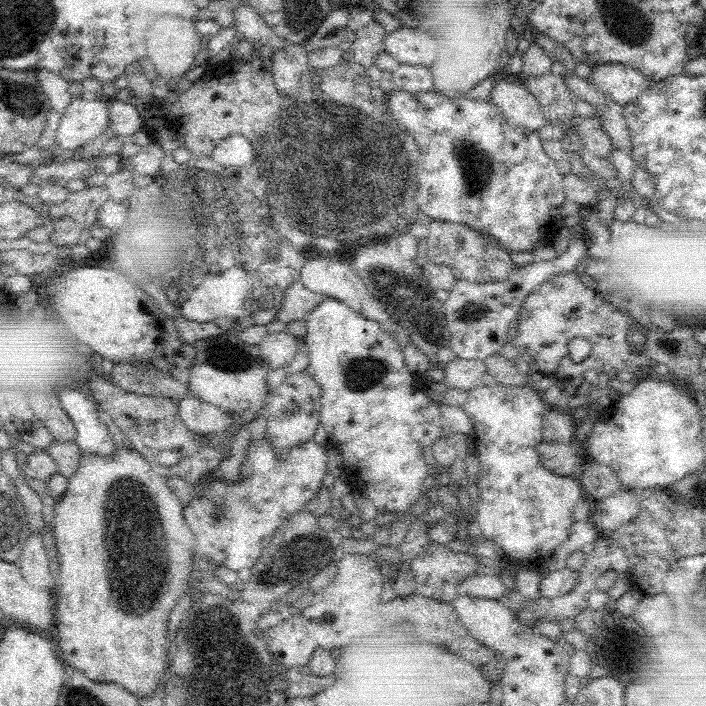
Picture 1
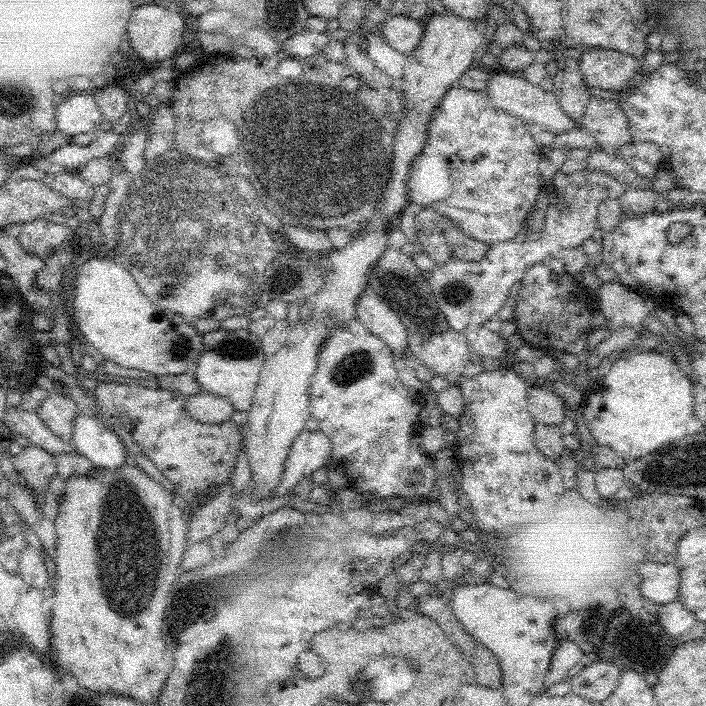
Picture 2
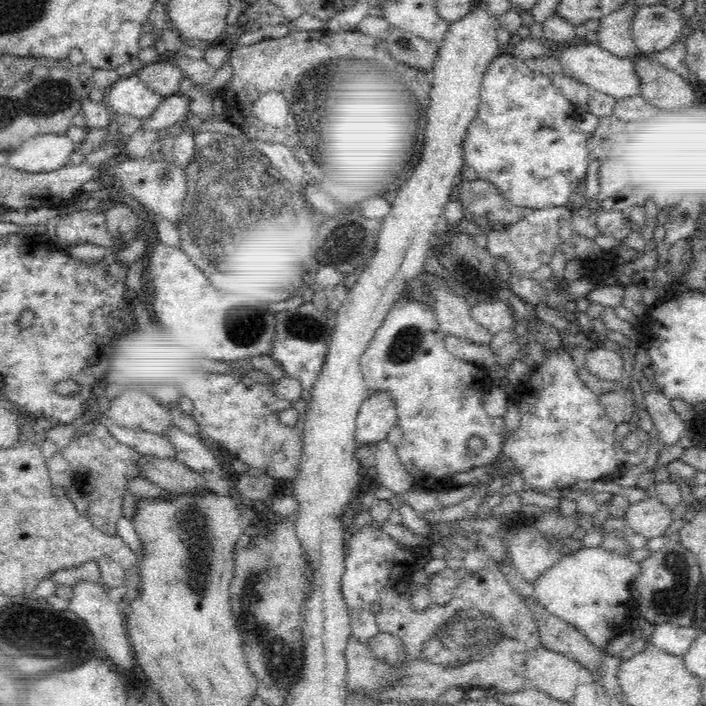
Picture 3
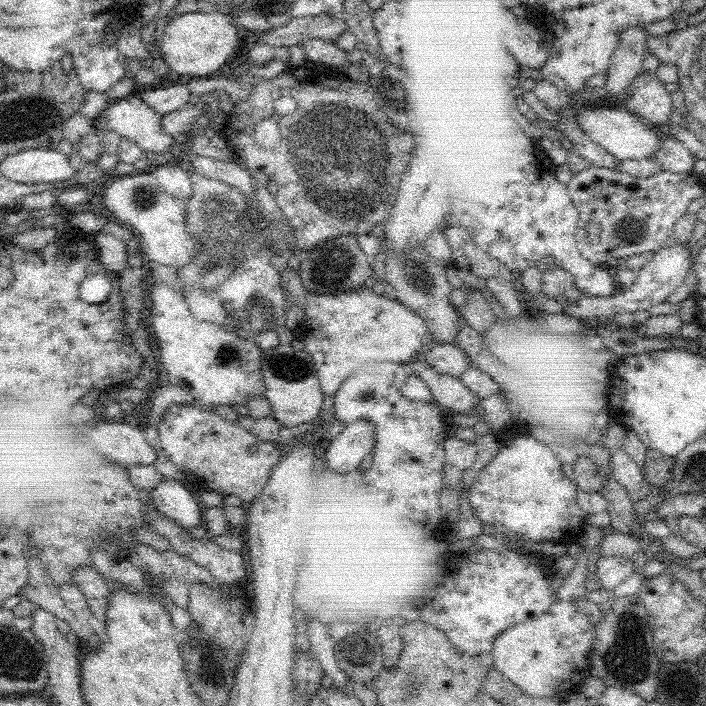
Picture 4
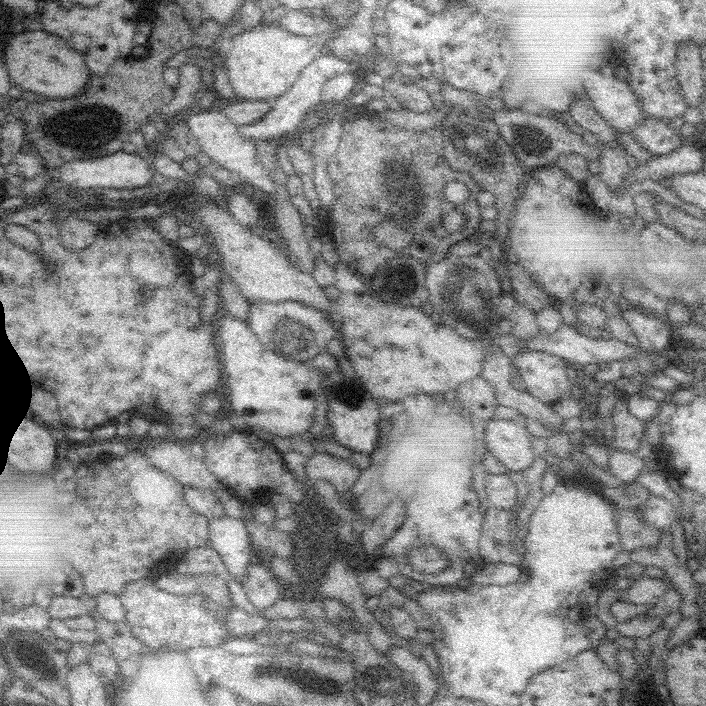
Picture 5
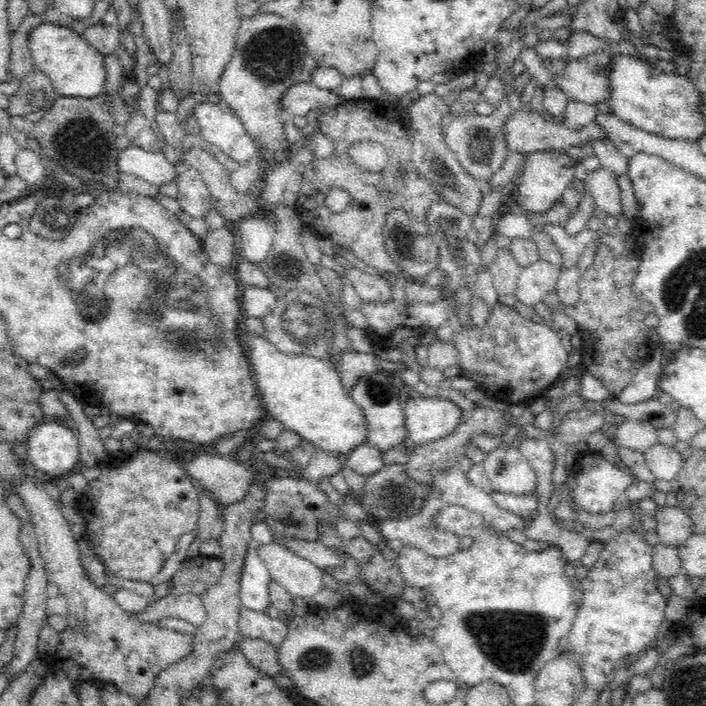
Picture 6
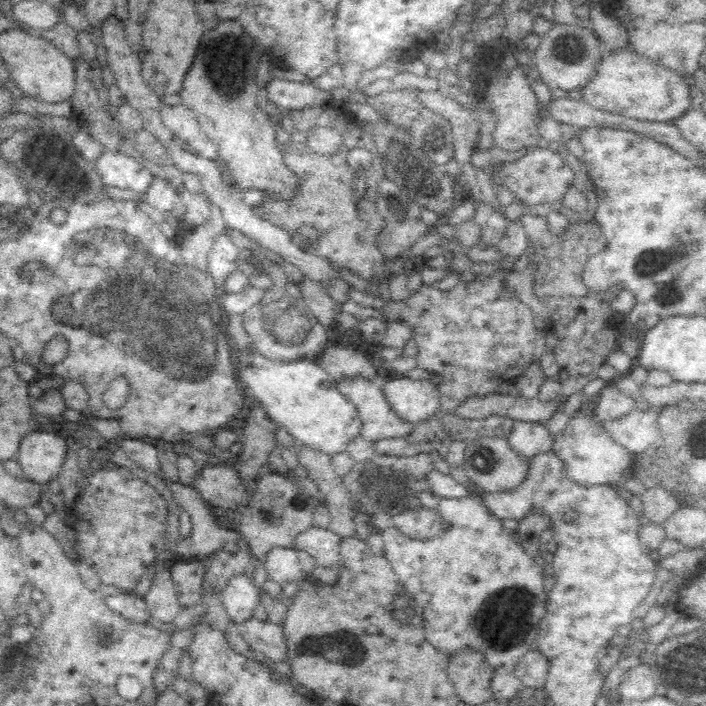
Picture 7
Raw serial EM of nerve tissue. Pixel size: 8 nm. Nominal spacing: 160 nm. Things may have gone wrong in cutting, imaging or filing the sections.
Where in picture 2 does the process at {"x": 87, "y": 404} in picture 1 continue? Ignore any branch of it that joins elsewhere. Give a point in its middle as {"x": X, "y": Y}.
{"x": 104, "y": 448}

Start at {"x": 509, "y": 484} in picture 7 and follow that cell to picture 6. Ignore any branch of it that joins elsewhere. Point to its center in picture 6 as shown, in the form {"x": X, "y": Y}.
{"x": 509, "y": 471}

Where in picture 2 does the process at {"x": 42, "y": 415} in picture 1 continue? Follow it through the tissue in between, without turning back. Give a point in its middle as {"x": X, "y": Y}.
{"x": 58, "y": 412}

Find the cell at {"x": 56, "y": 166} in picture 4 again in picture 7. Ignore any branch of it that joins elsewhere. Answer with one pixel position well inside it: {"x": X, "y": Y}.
{"x": 119, "y": 171}

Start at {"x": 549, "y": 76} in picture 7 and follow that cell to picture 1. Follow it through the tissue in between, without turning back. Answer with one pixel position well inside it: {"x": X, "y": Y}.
{"x": 411, "y": 46}

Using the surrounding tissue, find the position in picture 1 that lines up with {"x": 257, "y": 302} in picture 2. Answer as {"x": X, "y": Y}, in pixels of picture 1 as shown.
{"x": 275, "y": 313}

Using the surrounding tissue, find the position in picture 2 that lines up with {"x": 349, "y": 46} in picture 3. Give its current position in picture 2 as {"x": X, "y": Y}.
{"x": 313, "y": 72}

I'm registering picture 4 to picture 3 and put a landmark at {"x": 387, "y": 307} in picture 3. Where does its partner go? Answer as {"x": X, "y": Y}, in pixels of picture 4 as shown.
{"x": 354, "y": 348}

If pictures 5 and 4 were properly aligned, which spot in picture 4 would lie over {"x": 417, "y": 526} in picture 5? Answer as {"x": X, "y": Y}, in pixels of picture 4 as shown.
{"x": 386, "y": 496}

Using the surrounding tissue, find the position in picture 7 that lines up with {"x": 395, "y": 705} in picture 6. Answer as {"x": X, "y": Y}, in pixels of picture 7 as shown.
{"x": 378, "y": 694}

